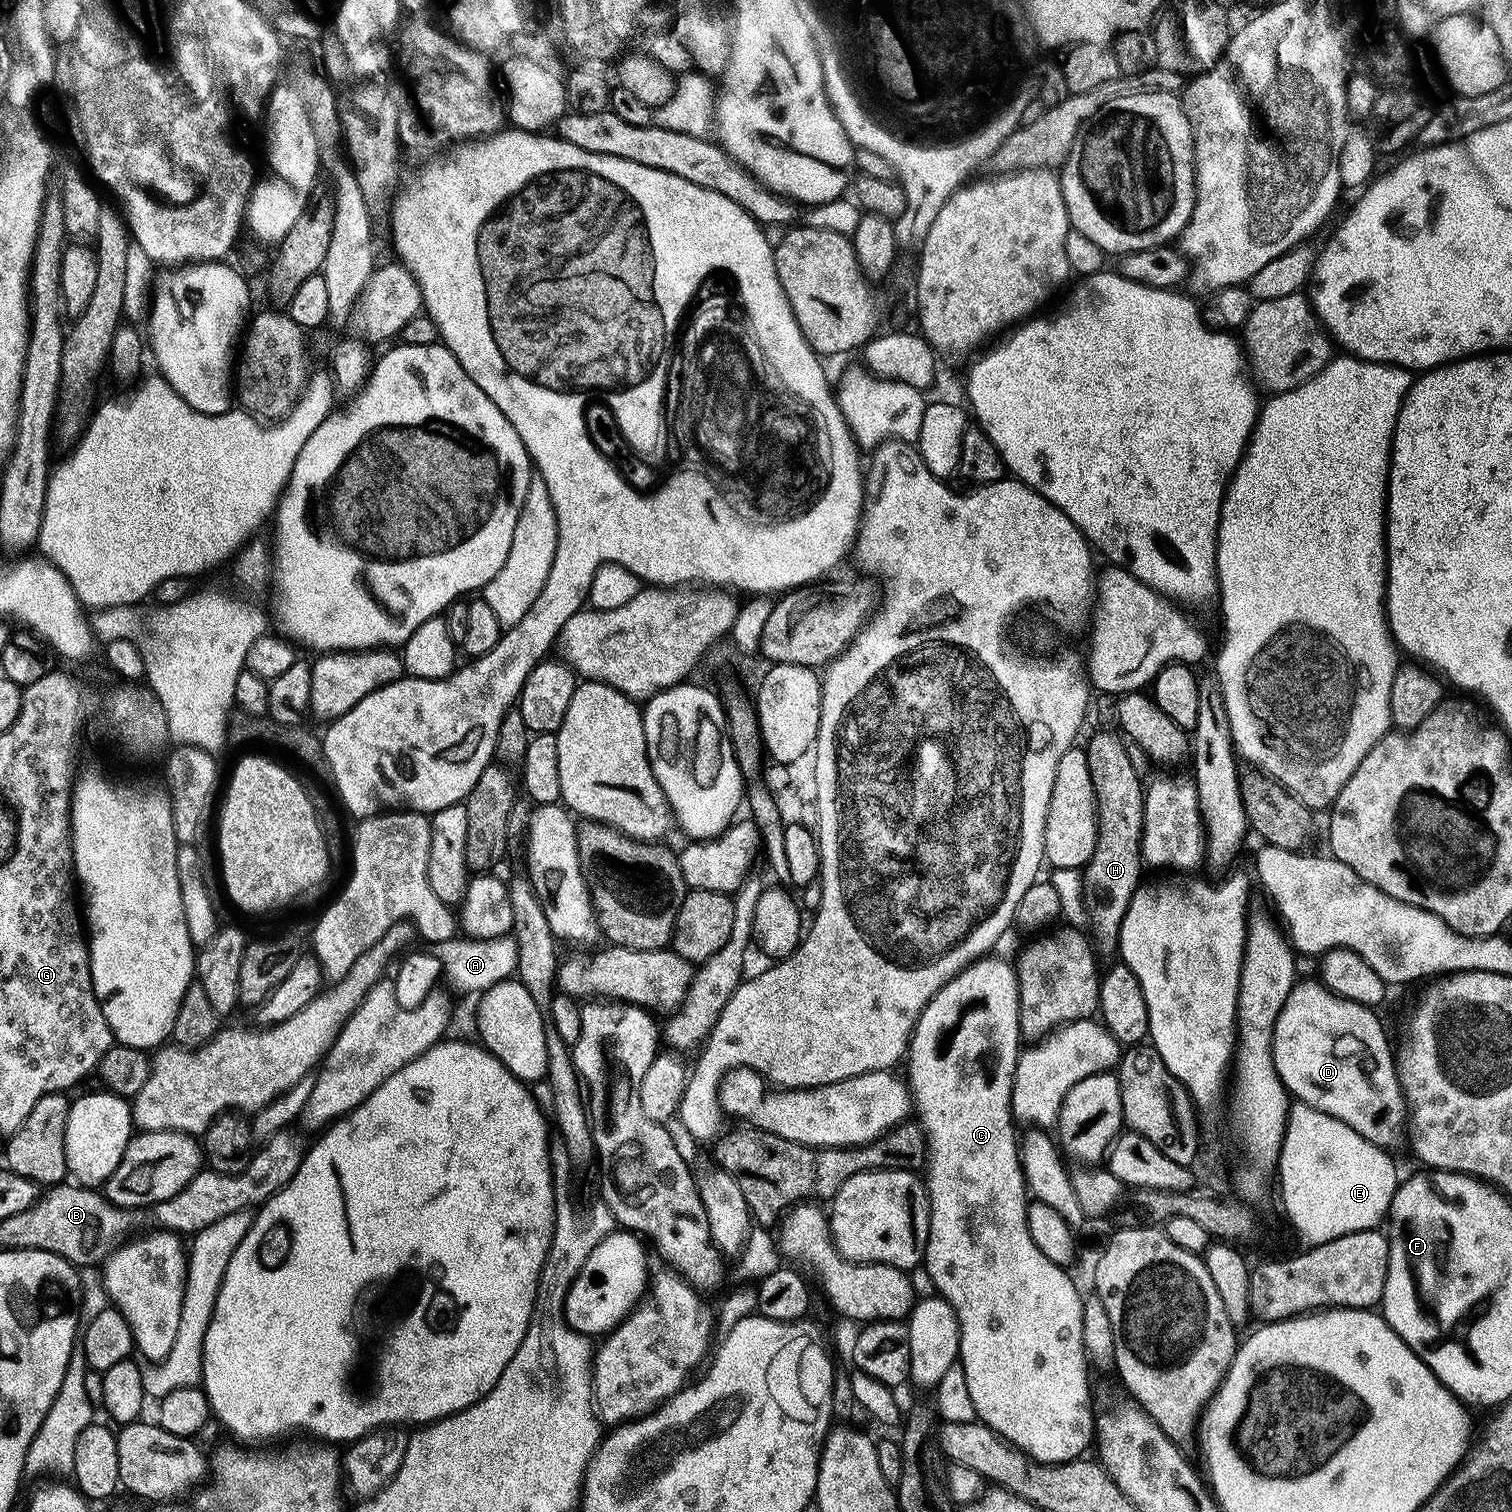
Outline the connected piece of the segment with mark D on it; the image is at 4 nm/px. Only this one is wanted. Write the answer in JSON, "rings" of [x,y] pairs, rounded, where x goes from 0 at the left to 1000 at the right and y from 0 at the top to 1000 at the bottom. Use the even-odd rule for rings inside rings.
{"rings":[[[875,649],[854,652],[854,657],[851,660],[849,667],[845,671],[841,679],[841,702],[849,719],[859,729],[866,733],[880,737],[890,745],[898,747],[901,753],[916,761],[921,761],[929,756],[930,747],[933,743],[931,729],[926,720],[926,712],[923,709],[922,693],[918,691],[915,677],[909,672],[904,664],[888,660],[881,656]]]}

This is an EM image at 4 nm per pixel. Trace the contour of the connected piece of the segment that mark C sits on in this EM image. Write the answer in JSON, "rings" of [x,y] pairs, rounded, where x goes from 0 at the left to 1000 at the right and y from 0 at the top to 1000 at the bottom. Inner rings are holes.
{"rings":[[[653,631],[650,634],[644,636],[640,640],[638,640],[630,649],[628,649],[624,653],[622,653],[616,659],[616,662],[610,667],[610,669],[608,671],[608,675],[606,677],[606,682],[603,683],[603,690],[601,691],[599,704],[601,704],[601,712],[599,711],[600,716],[602,718],[602,722],[603,723],[603,727],[604,728],[605,735],[608,735],[607,738],[608,743],[610,743],[611,749],[614,751],[614,767],[612,768],[612,785],[614,787],[614,797],[615,798],[615,816],[614,817],[614,823],[611,827],[611,832],[610,834],[610,838],[614,839],[614,844],[617,847],[617,851],[618,854],[625,860],[627,860],[628,864],[631,866],[633,869],[633,874],[635,876],[635,894],[634,901],[640,905],[638,909],[639,917],[642,921],[642,925],[644,927],[644,933],[647,937],[647,941],[653,943],[653,944],[657,944],[663,952],[667,952],[671,957],[673,959],[678,960],[681,964],[684,964],[687,967],[690,968],[704,968],[708,966],[714,966],[718,962],[717,960],[724,952],[724,931],[722,931],[722,918],[720,916],[720,905],[721,905],[721,897],[719,894],[717,894],[717,888],[716,888],[716,872],[717,871],[717,861],[718,858],[714,857],[714,854],[712,853],[712,849],[706,844],[704,839],[698,837],[694,833],[692,832],[689,827],[687,827],[687,824],[684,823],[684,820],[682,818],[681,813],[679,811],[679,802],[681,796],[681,789],[680,788],[680,784],[677,779],[677,772],[675,768],[675,757],[675,755],[672,753],[672,746],[673,747],[673,741],[670,739],[669,736],[669,717],[672,713],[672,705],[674,700],[675,692],[676,690],[675,685],[675,650],[672,649],[672,642],[669,637],[666,638],[664,635],[658,635],[658,632]]]}

